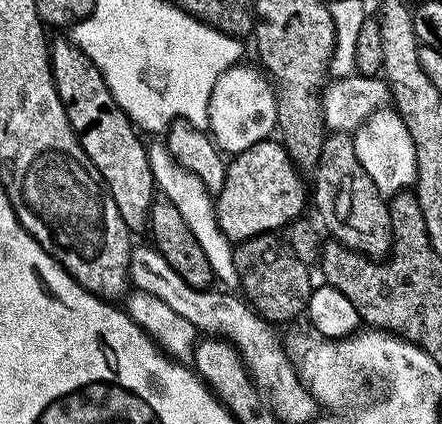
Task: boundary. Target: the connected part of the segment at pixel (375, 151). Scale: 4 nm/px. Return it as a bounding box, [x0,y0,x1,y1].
[353,111,417,199]

